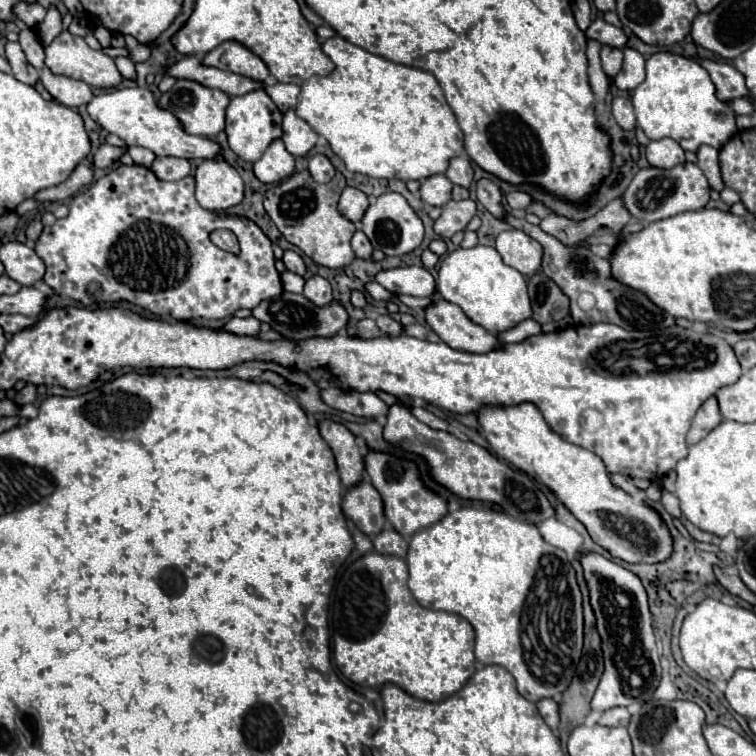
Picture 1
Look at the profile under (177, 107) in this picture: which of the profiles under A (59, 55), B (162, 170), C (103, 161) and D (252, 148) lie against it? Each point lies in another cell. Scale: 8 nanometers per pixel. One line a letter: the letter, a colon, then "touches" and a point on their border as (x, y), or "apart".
A: apart
B: apart
C: apart
D: touches (224, 113)

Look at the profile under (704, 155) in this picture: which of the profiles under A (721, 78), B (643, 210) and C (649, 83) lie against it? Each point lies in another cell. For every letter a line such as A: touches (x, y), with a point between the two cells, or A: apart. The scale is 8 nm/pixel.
A: apart
B: touches (704, 175)
C: touches (706, 144)

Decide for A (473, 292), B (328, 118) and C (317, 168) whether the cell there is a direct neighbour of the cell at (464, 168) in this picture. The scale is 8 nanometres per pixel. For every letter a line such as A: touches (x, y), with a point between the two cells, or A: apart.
A: apart
B: touches (450, 159)
C: apart

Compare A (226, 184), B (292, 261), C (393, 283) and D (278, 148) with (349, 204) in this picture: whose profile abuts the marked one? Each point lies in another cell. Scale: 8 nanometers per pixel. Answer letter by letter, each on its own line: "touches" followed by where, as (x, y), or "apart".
A: apart
B: apart
C: apart
D: apart

